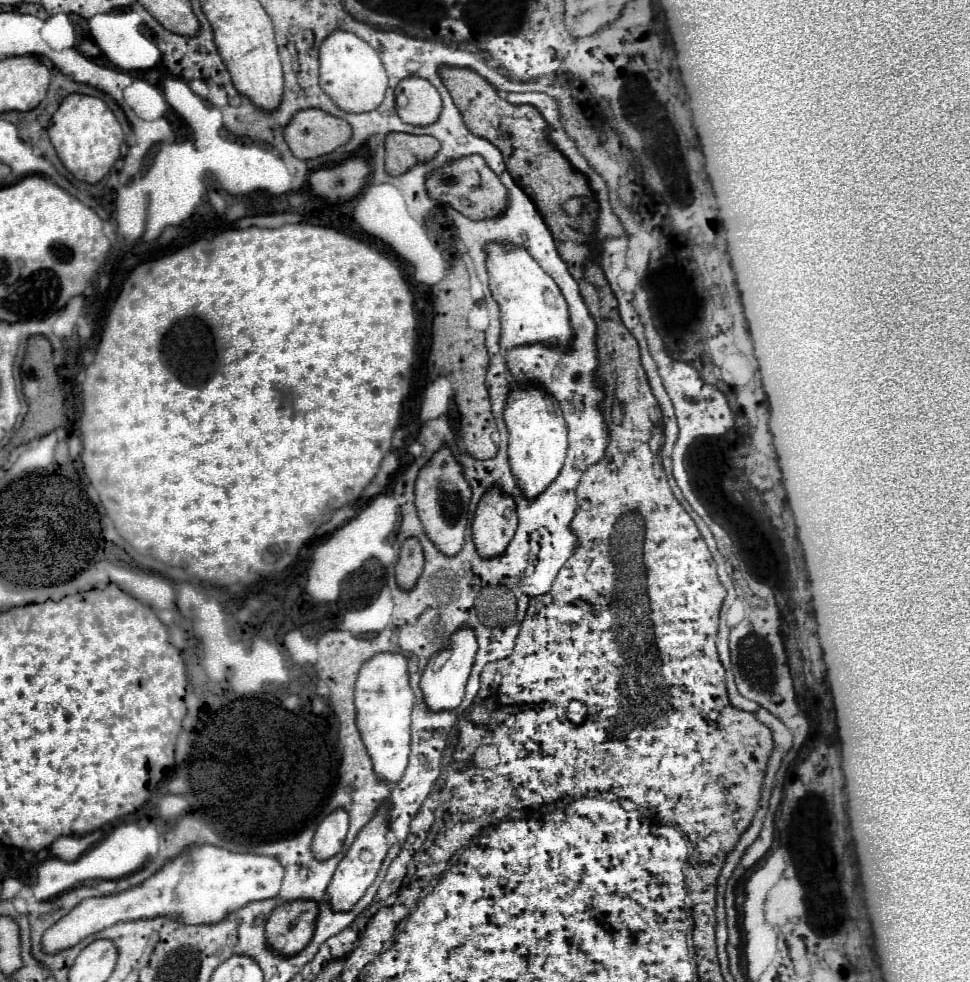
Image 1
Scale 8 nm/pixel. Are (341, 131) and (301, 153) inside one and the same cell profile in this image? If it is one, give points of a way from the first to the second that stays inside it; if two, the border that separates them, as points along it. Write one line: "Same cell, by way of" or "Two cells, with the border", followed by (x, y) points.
Same cell, by way of (321, 142)

